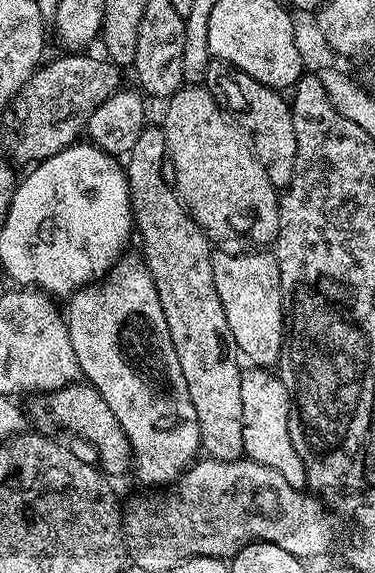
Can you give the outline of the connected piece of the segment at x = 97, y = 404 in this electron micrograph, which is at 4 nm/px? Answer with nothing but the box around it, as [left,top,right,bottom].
[26,382,132,477]

